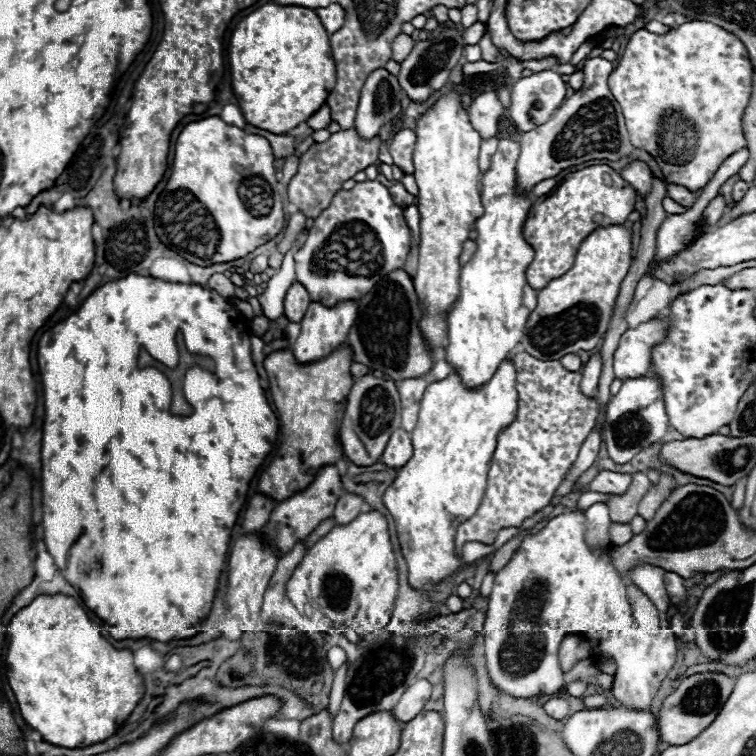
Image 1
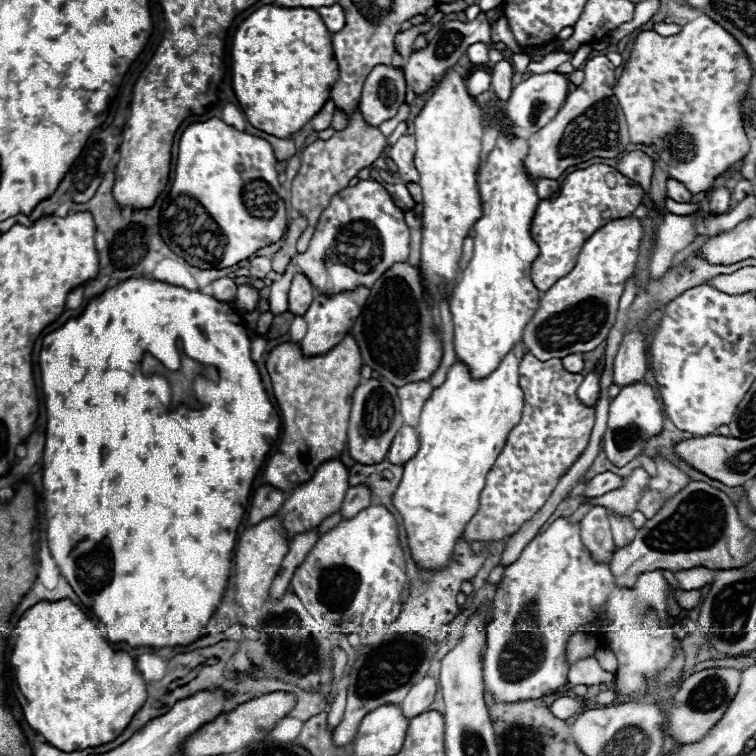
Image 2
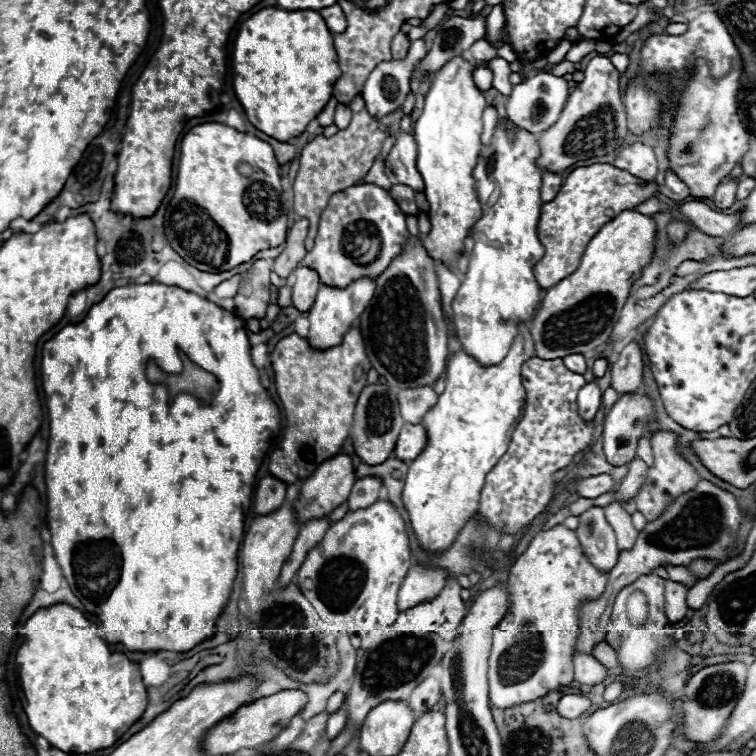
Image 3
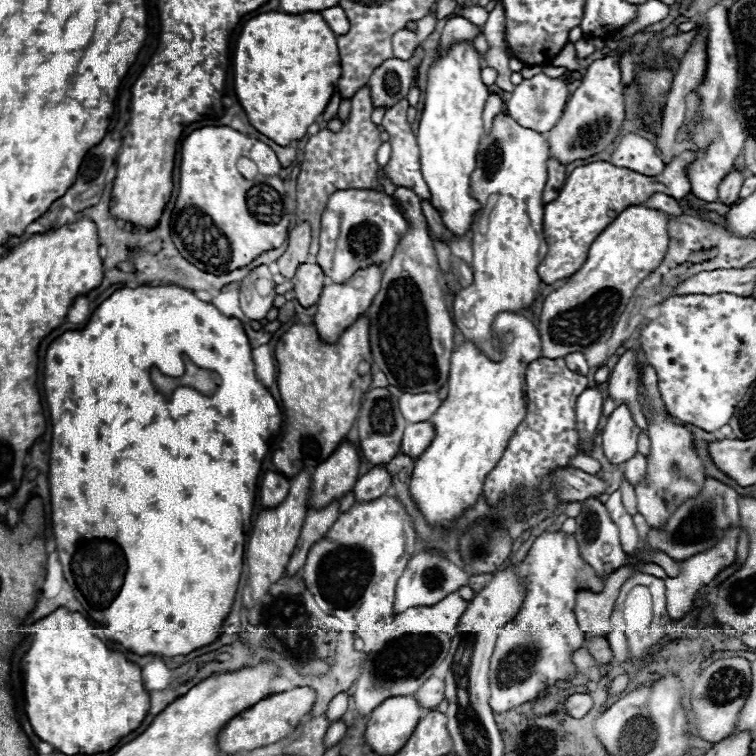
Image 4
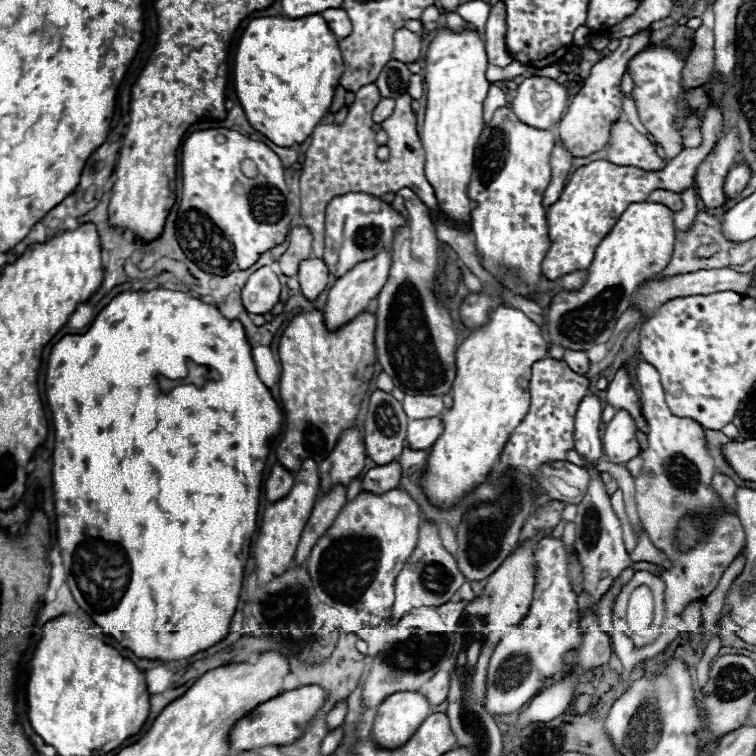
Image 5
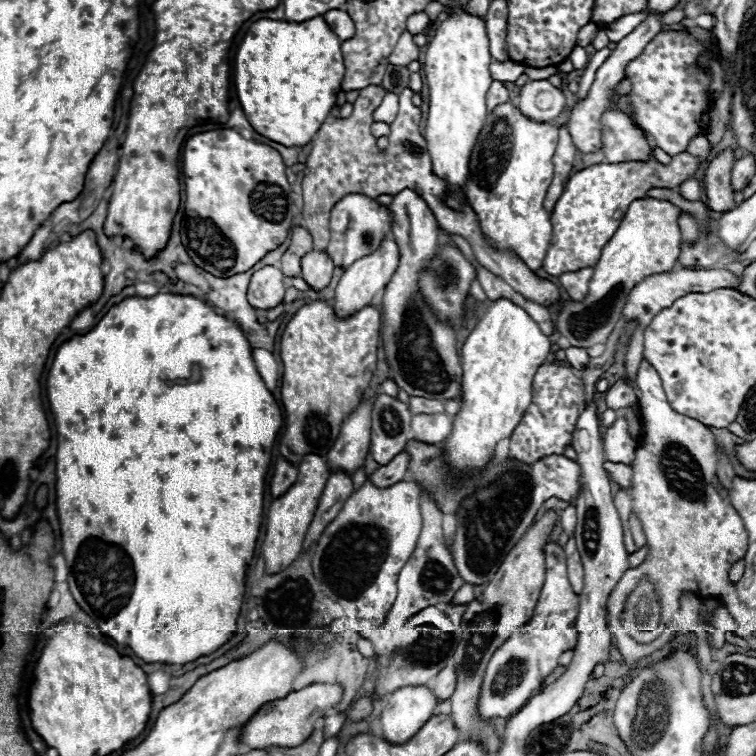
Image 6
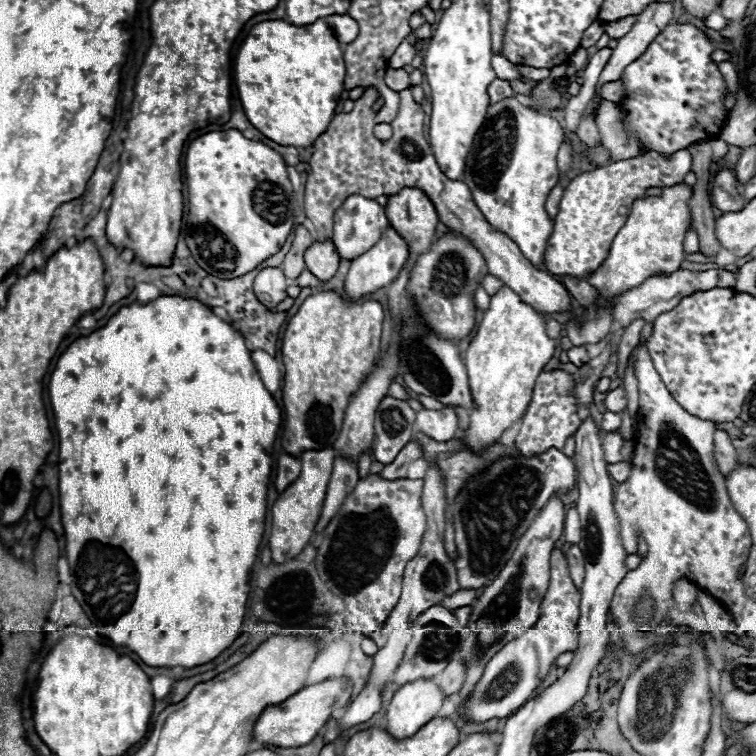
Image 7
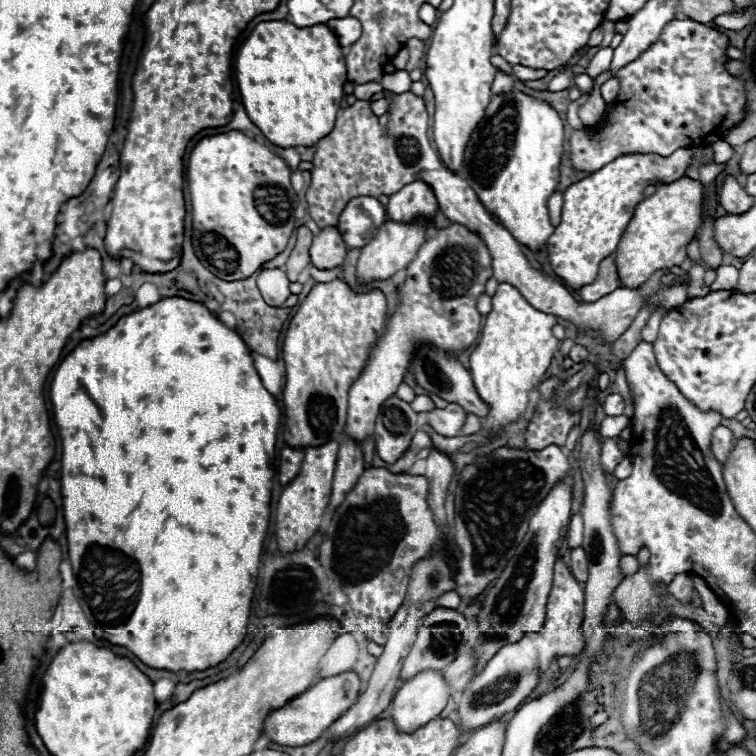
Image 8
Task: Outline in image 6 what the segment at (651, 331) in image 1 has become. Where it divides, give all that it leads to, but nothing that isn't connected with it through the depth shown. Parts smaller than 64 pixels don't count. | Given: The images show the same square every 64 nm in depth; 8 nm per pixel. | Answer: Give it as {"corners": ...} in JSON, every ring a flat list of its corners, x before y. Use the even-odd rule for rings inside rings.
{"corners":[[616,380,608,390,606,390,606,404,608,408,632,408,634,414,638,416,638,398,636,390,626,382,626,380]]}

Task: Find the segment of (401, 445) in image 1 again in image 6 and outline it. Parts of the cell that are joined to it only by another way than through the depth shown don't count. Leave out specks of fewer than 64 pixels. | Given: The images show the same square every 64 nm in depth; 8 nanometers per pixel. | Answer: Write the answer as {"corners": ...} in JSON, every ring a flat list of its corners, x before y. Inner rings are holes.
{"corners":[[418,414,412,418,412,438,424,444,440,444,452,430,452,416,448,414]]}

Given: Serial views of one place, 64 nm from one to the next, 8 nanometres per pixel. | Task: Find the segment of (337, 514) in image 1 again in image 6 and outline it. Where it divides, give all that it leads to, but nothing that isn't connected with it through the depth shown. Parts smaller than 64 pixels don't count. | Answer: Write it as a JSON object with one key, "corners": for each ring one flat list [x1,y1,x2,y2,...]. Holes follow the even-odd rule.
{"corners":[[400,452,390,464,380,466,378,470,374,470,374,472,368,476,368,480,370,480,376,488,388,488,388,486,394,486,396,482,402,482,402,480,404,480,406,468,408,468,408,454,406,454,406,452]]}

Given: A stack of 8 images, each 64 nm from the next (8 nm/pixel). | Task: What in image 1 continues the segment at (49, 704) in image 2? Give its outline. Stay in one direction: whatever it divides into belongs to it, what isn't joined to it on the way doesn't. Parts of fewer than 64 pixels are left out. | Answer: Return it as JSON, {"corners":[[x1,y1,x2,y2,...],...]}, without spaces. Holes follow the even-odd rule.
{"corners":[[68,594,36,596,8,622,6,636,6,678,18,700,22,718,54,746,80,748,102,742,116,732,144,696,144,680,134,666,132,652,114,648,88,620,82,606]]}

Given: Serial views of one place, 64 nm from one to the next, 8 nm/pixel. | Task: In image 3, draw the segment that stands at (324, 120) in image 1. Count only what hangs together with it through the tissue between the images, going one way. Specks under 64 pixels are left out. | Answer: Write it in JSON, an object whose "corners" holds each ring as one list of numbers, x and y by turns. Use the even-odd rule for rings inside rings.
{"corners":[[330,98,328,100,328,104,322,108,322,112,316,116,316,120,318,120,318,124,322,126,322,128,326,128,326,126,330,126,332,122,334,122,334,110,336,110,336,100,334,98]]}

